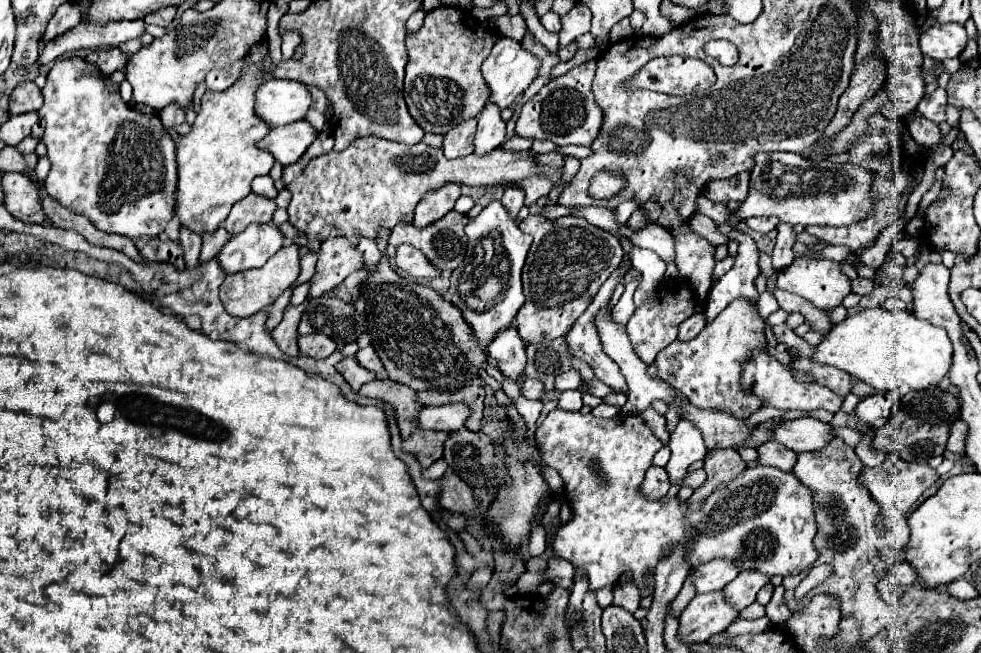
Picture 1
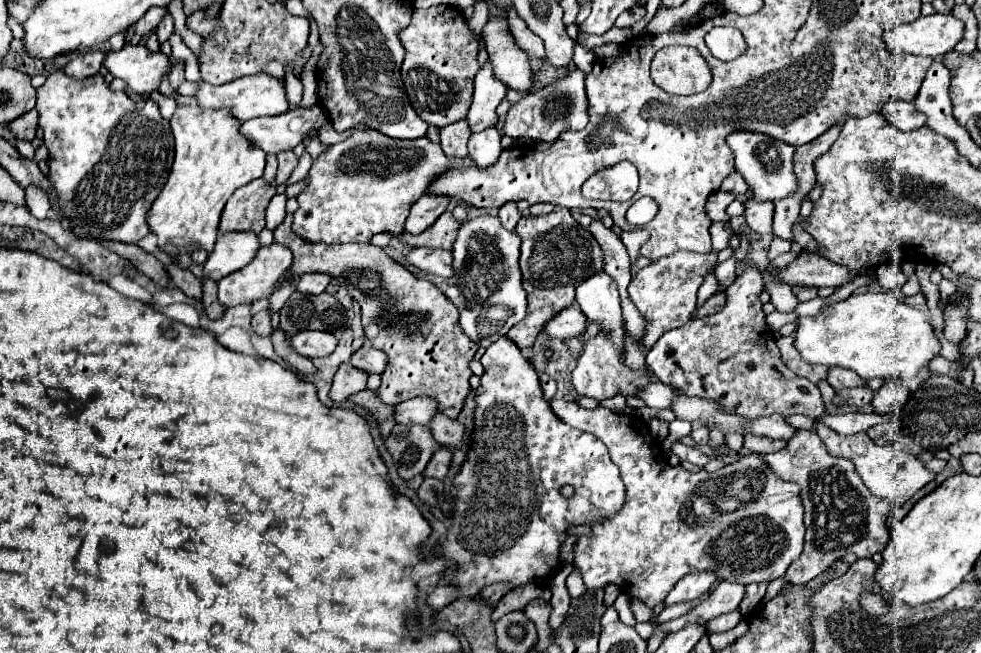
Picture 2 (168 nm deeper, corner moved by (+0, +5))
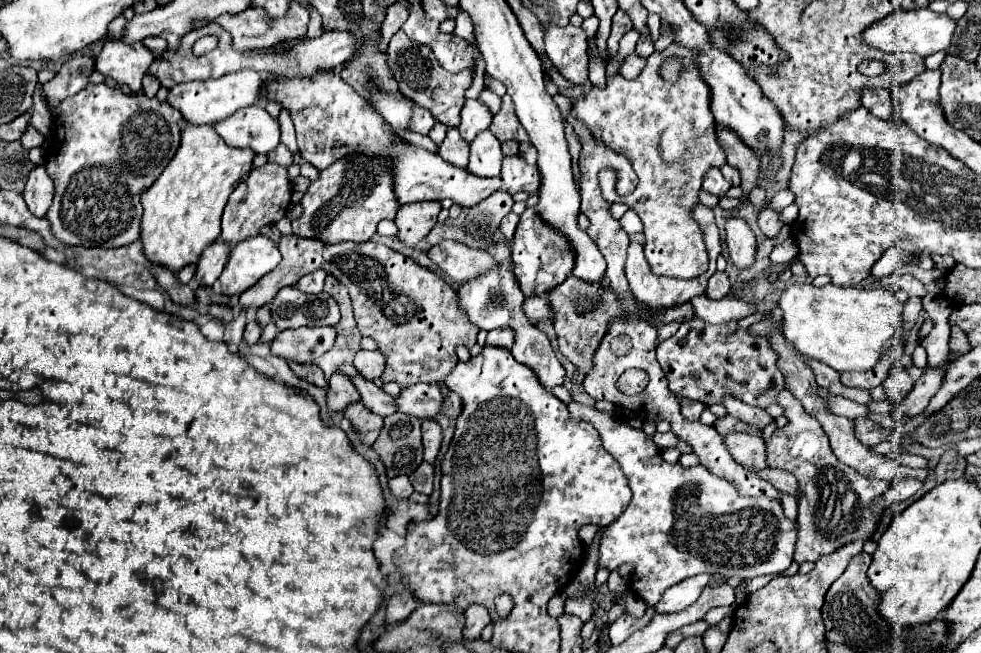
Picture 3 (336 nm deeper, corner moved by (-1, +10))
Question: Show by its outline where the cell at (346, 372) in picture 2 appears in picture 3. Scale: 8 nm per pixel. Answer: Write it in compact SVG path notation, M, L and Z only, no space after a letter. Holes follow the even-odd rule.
M334 373L330 377L330 389L328 389L326 401L328 401L328 409L332 413L338 413L338 411L344 411L350 403L360 401L360 393L356 393L356 387L346 375Z

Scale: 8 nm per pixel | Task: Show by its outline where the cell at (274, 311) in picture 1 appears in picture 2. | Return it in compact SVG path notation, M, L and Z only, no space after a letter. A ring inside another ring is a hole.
M265 308L265 310L261 310L261 312L257 312L255 316L253 316L253 330L255 332L259 332L261 336L269 336L271 334L271 310L269 308Z

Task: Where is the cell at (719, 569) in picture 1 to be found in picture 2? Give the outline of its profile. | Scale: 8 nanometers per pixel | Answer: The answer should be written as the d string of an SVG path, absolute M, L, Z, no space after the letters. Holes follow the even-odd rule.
M703 570L703 572L693 572L683 576L671 590L671 594L667 594L665 604L673 604L673 602L685 602L685 600L695 600L703 594L707 594L711 590L711 586L717 582L717 574L711 570Z

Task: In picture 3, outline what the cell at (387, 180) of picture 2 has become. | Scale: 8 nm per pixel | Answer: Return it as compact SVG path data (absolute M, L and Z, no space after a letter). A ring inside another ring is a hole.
M346 157L344 161L336 161L336 165L320 171L320 177L310 183L302 199L304 213L300 219L292 221L292 229L298 237L324 243L364 243L376 233L380 219L394 219L398 207L388 177L388 165L384 165L384 161L374 157Z

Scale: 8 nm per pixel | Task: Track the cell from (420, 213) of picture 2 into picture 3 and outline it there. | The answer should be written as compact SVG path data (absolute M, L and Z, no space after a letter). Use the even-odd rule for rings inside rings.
M420 201L416 205L402 205L394 219L398 227L396 237L406 245L416 245L436 225L438 213L440 213L440 203L436 201L424 201L424 203Z

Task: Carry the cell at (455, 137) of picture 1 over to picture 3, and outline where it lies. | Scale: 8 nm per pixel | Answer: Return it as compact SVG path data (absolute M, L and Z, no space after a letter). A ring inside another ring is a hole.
M448 129L448 135L444 139L444 143L440 145L440 157L444 161L448 161L450 165L454 167L466 167L468 165L468 153L470 153L470 147L468 143L460 137L458 129Z

